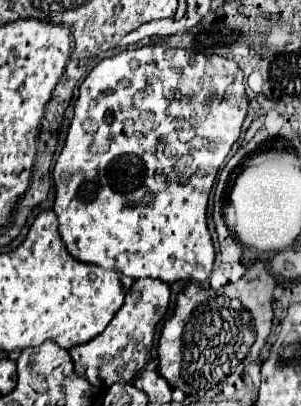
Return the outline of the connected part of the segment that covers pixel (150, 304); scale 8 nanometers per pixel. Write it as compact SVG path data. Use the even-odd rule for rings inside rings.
M156 279L134 281L132 289L126 293L124 305L116 317L108 323L108 329L84 345L70 349L76 373L80 373L90 385L98 389L108 389L114 383L132 383L140 369L150 361L150 351L154 345L156 325L164 319L170 305L170 285Z

